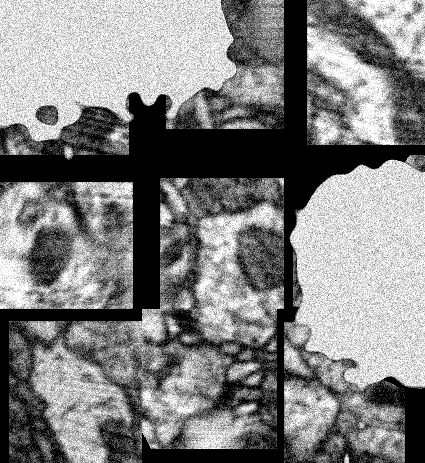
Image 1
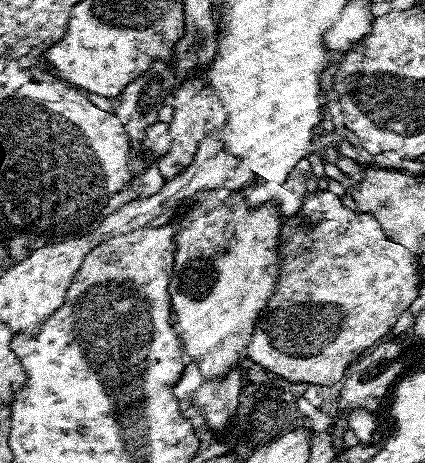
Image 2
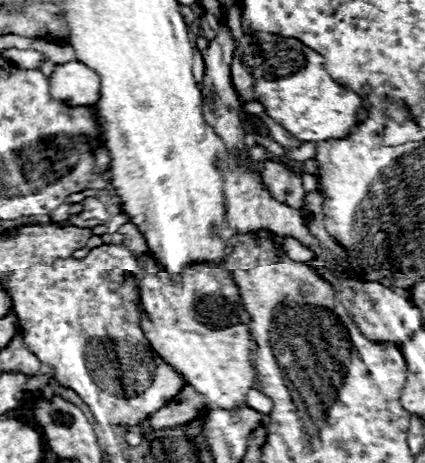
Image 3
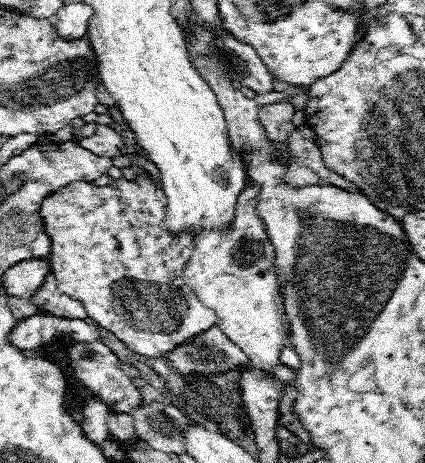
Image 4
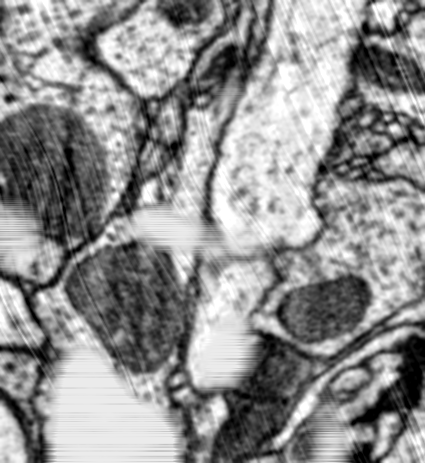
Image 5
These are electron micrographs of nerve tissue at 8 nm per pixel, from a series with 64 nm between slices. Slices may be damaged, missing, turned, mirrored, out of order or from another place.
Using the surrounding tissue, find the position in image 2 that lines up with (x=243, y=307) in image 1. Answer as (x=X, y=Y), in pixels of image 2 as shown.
(x=360, y=294)

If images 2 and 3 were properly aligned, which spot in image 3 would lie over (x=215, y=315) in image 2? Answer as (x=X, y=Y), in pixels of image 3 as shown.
(x=199, y=344)

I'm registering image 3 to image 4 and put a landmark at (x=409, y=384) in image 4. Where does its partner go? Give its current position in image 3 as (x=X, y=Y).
(x=386, y=453)

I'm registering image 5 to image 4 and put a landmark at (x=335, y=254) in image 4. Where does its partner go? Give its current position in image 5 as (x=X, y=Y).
(x=140, y=282)

